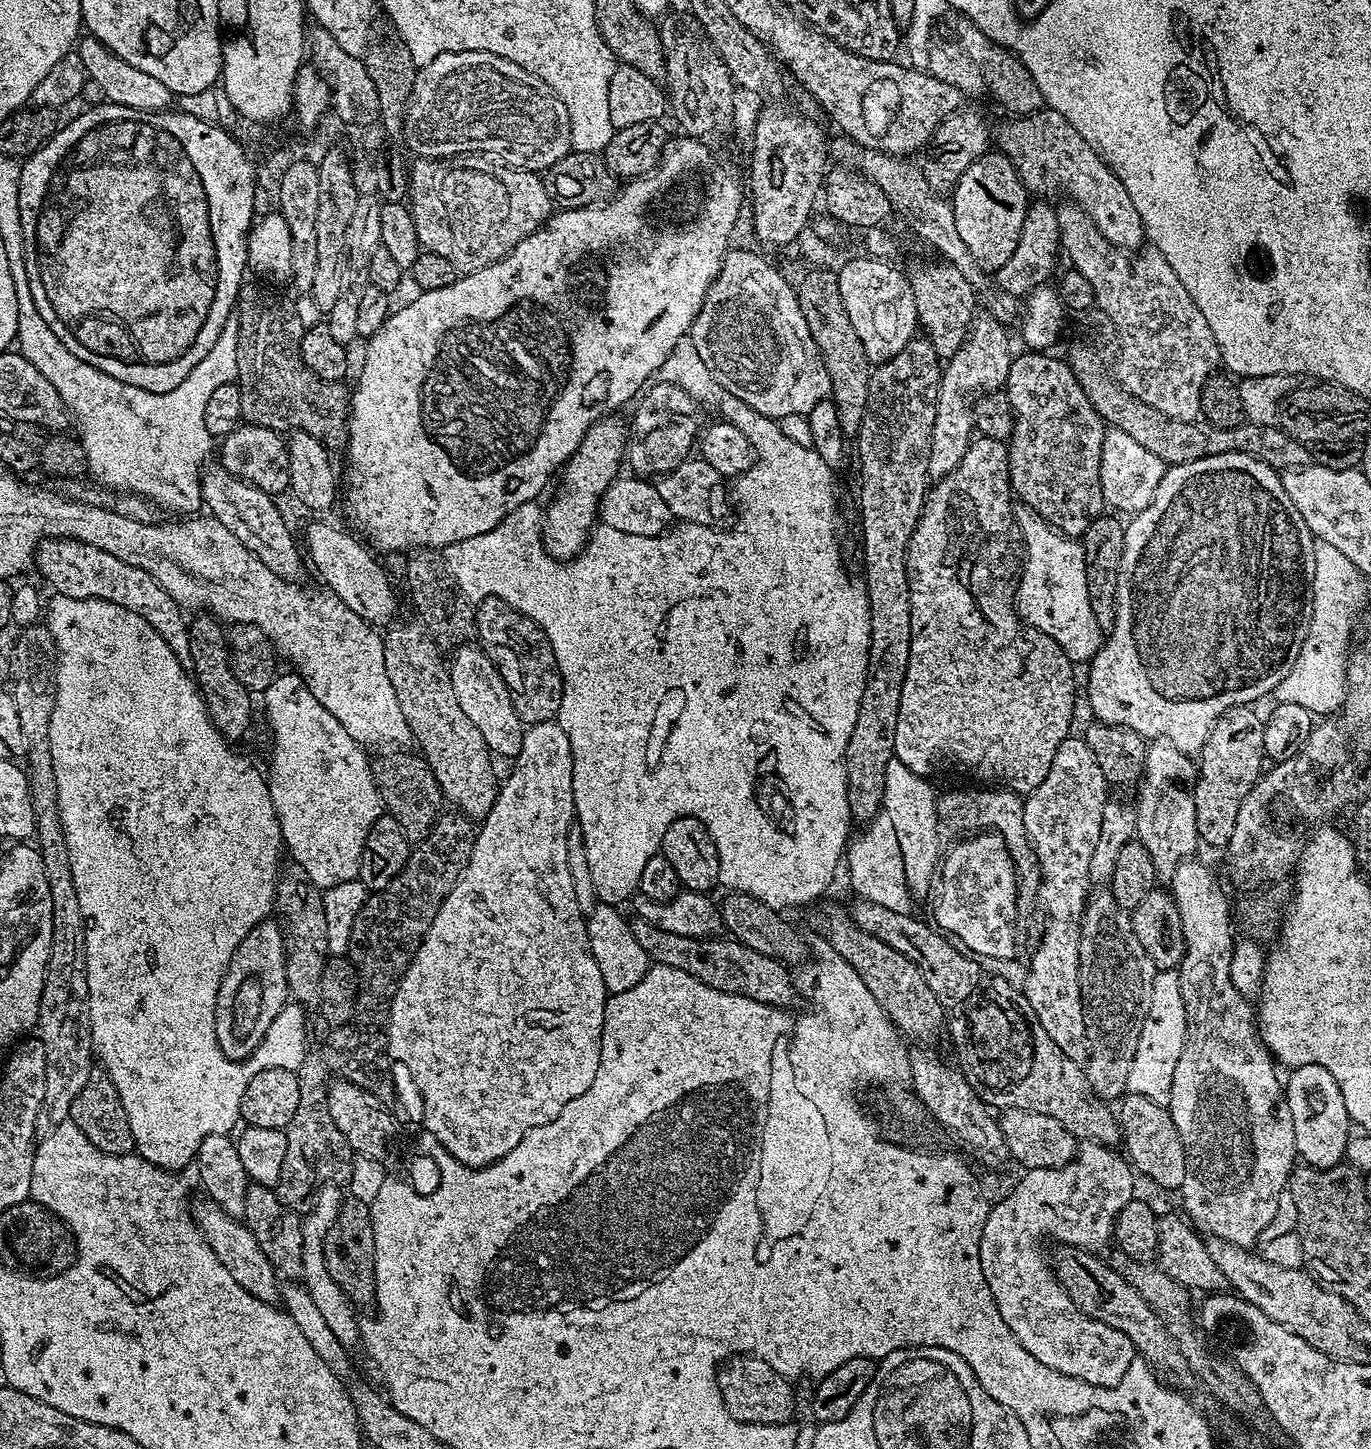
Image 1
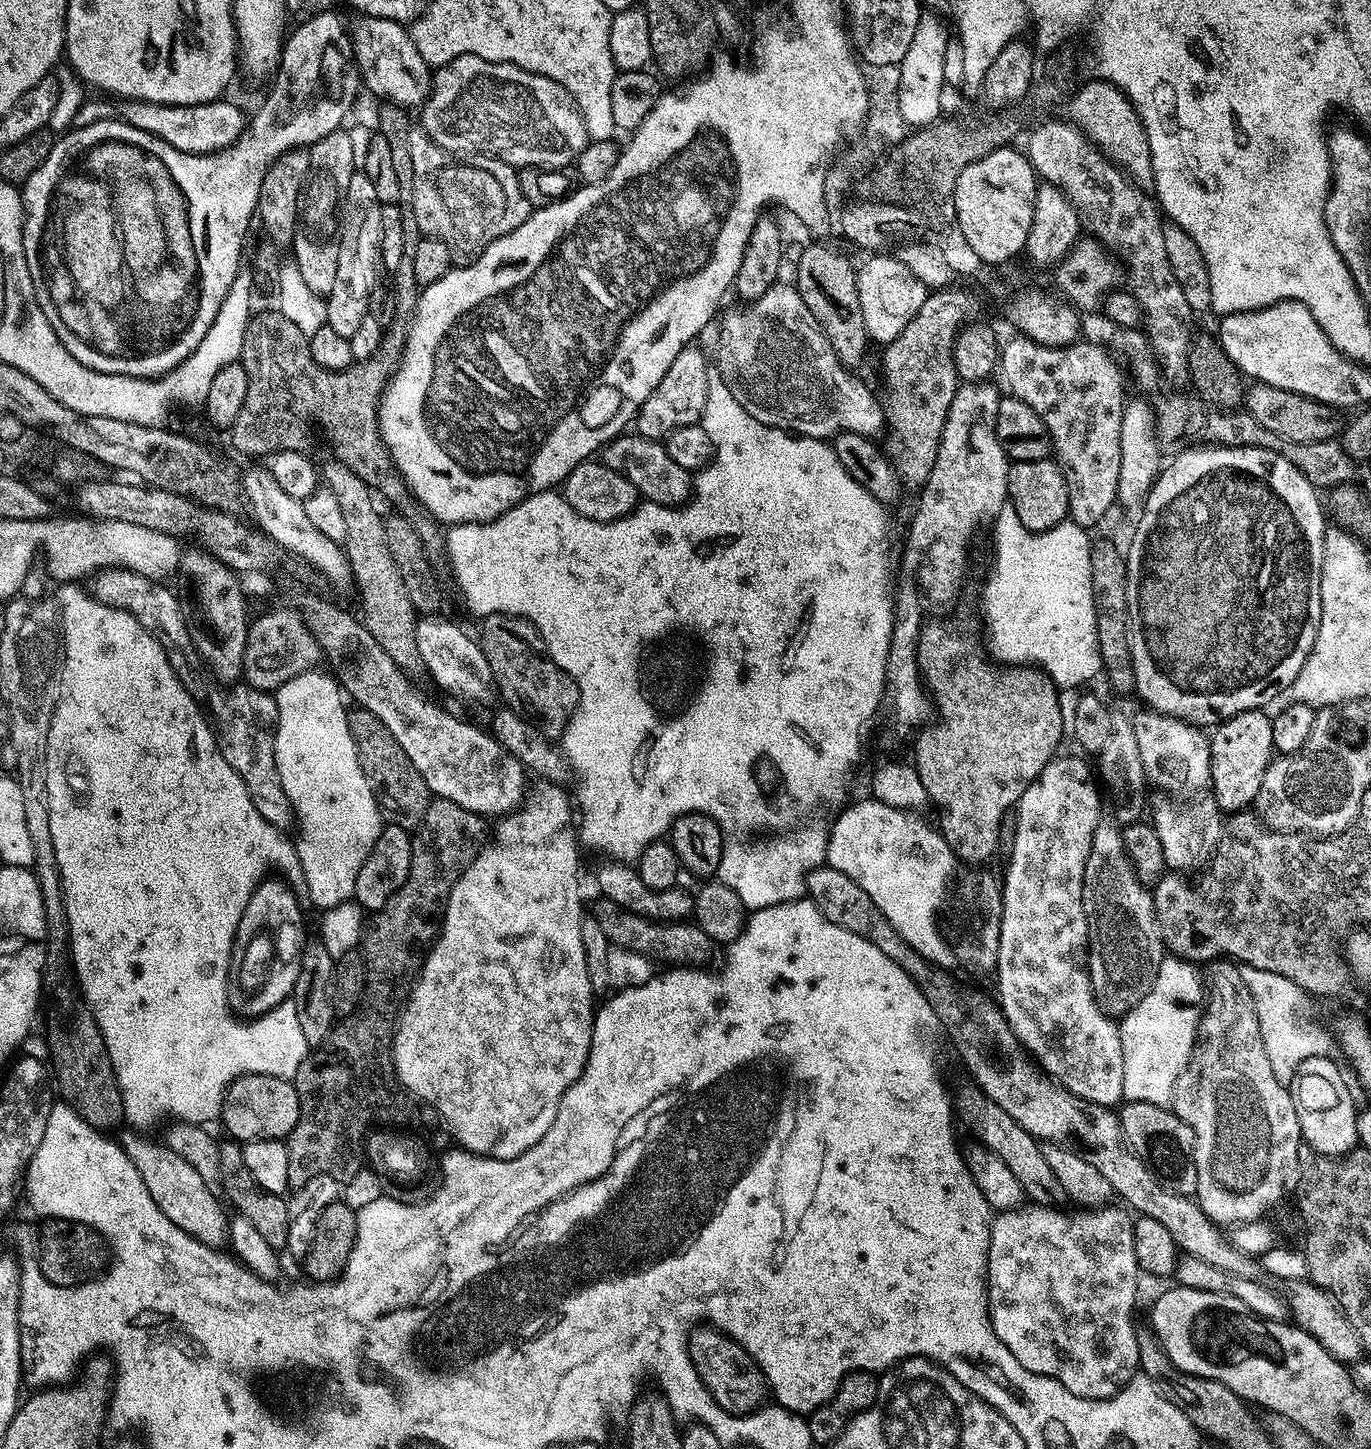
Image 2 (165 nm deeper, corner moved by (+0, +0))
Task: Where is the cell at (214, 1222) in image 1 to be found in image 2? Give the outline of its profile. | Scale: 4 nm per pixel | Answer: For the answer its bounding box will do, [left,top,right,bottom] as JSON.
[118,1132,230,1245]

